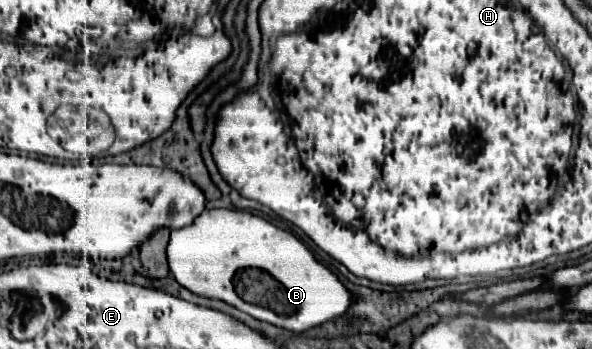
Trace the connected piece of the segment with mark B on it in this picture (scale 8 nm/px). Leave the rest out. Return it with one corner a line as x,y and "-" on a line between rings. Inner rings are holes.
204,210
194,224
172,230
166,252
172,276
190,292
224,300
256,320
292,332
306,332
326,320
334,320
354,302
352,292
338,276
318,262
292,232
248,210
-
240,270
254,270
256,276
238,286
234,276

